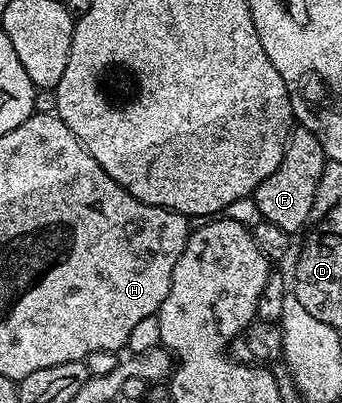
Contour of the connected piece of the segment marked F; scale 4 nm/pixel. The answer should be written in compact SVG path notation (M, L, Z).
M300 125L294 126L289 133L289 144L285 147L283 161L279 161L279 169L275 169L267 181L259 184L251 196L262 220L271 225L279 225L279 229L290 233L296 233L304 223L308 224L311 205L315 205L315 189L319 186L326 158L323 145L315 133Z

